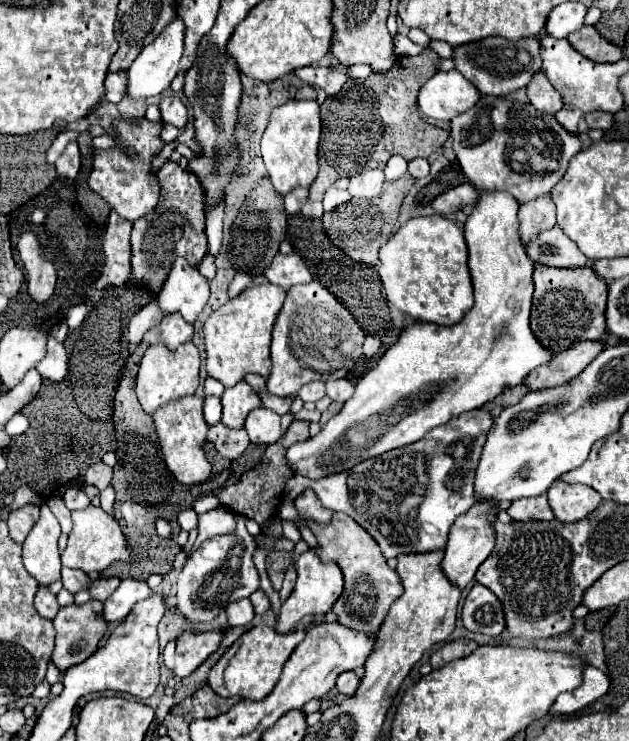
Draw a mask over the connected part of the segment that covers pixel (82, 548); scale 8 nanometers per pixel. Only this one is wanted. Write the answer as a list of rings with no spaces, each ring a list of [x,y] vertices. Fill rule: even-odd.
[[[90,504],[84,510],[74,510],[72,520],[74,520],[74,528],[68,536],[66,550],[62,552],[62,566],[80,568],[84,572],[102,572],[116,560],[128,562],[132,558],[130,550],[126,548],[126,538],[118,522],[112,516],[108,516],[102,508],[96,508]]]

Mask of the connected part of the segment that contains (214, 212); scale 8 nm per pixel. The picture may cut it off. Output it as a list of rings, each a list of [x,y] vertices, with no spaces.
[[[224,200],[218,204],[206,204],[206,236],[208,236],[208,252],[218,256],[222,244],[222,218],[224,218]]]

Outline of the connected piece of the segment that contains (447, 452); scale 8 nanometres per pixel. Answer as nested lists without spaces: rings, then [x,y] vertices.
[[[484,408],[464,412],[452,418],[448,424],[432,428],[426,436],[410,446],[402,446],[390,450],[386,454],[374,456],[356,464],[346,472],[338,472],[332,476],[322,476],[320,480],[310,480],[306,477],[295,475],[287,481],[284,489],[284,499],[295,500],[306,488],[311,487],[322,504],[334,512],[344,512],[352,516],[364,530],[372,534],[386,558],[396,558],[398,554],[414,554],[414,552],[432,552],[446,546],[450,526],[454,520],[468,512],[468,508],[476,502],[474,500],[474,478],[476,466],[486,442],[486,432],[492,426],[492,414]]]

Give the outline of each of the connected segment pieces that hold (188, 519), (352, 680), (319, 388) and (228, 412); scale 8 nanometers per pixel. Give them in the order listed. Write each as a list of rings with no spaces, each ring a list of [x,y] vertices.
[[[184,510],[184,512],[180,512],[180,514],[178,514],[178,522],[180,522],[182,530],[190,532],[192,528],[196,528],[196,526],[198,526],[198,516],[196,516],[196,512],[194,512],[194,510]]]
[[[344,672],[344,674],[338,676],[336,688],[338,688],[340,694],[352,696],[352,694],[358,690],[358,686],[360,686],[360,680],[358,680],[358,676],[356,676],[354,672]]]
[[[310,382],[298,390],[298,398],[302,398],[304,402],[318,402],[324,394],[326,394],[324,382]]]
[[[246,382],[226,388],[222,394],[222,424],[228,428],[244,428],[248,412],[260,404],[260,396]]]

